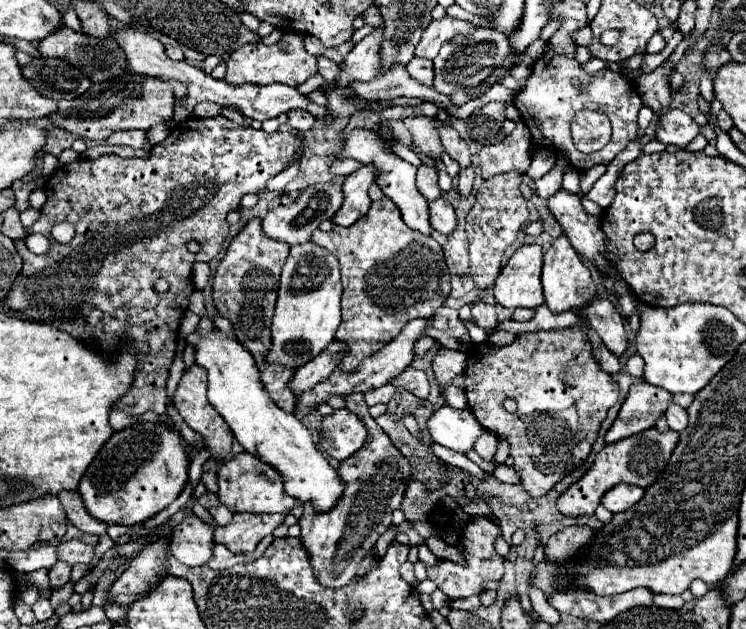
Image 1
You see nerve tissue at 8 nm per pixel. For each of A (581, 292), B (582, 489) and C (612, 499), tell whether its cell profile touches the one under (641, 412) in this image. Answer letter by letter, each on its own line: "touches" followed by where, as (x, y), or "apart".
A: apart
B: touches (630, 436)
C: apart

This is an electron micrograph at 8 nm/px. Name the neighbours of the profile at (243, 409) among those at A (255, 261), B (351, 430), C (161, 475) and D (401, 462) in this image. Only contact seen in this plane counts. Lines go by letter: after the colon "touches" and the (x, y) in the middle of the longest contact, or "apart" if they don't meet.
A: touches (260, 377)
B: touches (321, 450)
C: apart
D: touches (335, 500)

